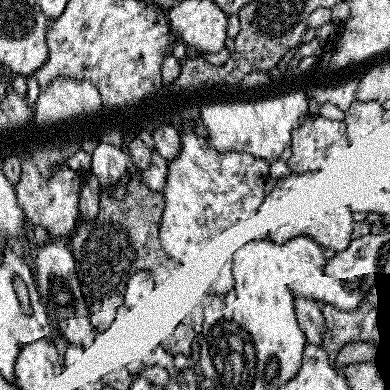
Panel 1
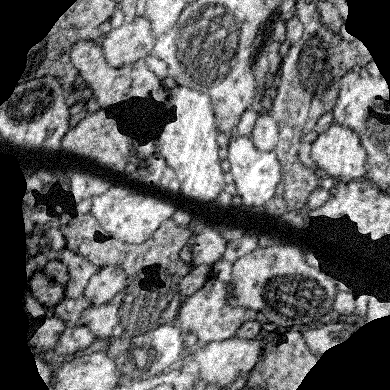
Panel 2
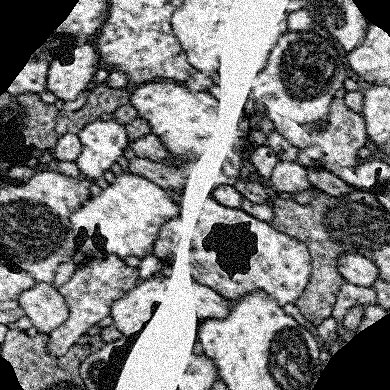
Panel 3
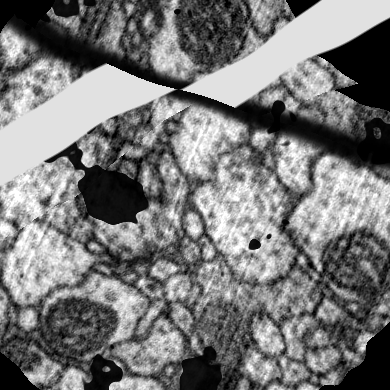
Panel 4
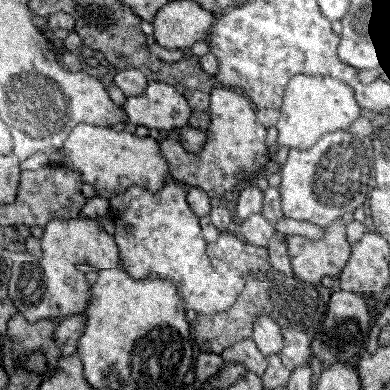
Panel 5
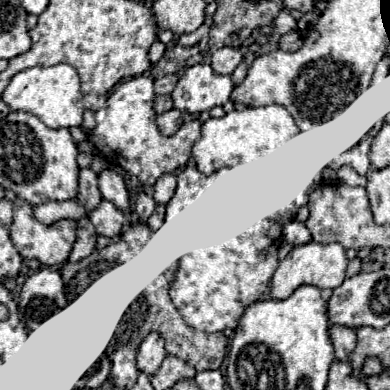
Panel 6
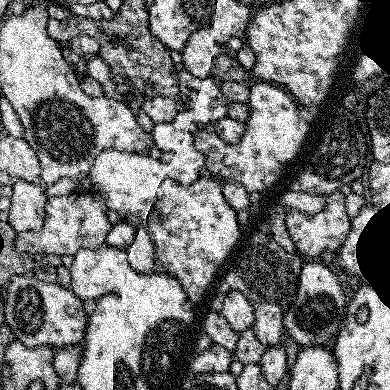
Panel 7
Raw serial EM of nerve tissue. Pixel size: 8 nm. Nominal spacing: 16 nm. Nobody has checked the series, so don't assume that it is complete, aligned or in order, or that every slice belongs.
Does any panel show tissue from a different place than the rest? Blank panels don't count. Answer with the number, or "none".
none

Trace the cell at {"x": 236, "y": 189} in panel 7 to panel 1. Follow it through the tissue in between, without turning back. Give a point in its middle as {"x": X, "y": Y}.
{"x": 164, "y": 142}

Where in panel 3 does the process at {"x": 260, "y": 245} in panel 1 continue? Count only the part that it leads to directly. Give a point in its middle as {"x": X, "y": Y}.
{"x": 273, "y": 369}

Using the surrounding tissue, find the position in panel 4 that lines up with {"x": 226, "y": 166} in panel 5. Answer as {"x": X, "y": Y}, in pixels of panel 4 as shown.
{"x": 152, "y": 232}

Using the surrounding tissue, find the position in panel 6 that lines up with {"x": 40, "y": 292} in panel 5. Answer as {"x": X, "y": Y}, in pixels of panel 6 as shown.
{"x": 374, "y": 303}

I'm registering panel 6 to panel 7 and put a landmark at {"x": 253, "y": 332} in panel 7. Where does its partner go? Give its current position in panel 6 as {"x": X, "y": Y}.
{"x": 139, "y": 376}

